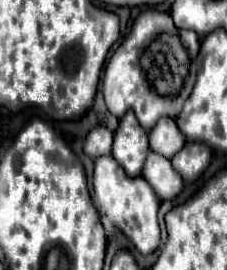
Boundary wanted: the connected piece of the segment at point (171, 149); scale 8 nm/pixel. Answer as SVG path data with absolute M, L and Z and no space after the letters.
M160 119L150 131L150 149L164 155L166 159L172 159L172 155L176 155L184 143L186 139L174 119Z

